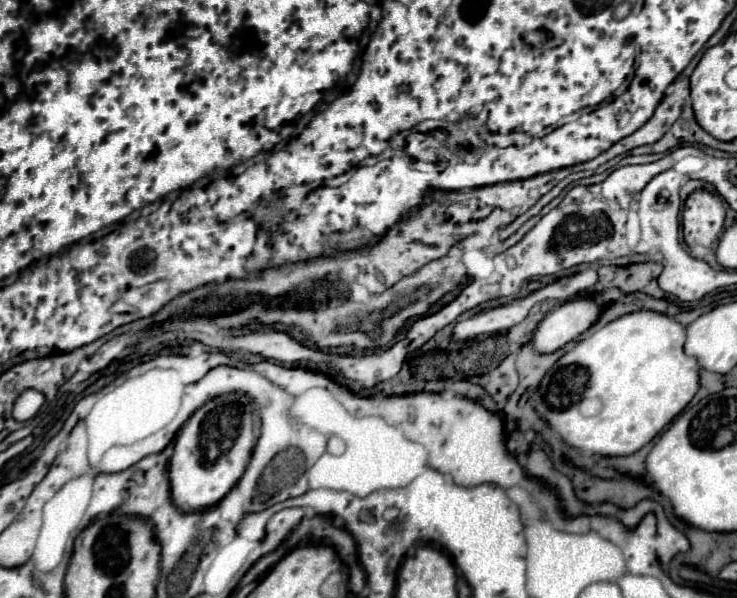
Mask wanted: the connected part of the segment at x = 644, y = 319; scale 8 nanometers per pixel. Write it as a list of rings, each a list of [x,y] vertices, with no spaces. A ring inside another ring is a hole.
[[[640,310],[620,316],[576,342],[576,346],[546,372],[538,390],[532,394],[534,410],[568,446],[578,452],[606,458],[630,456],[662,432],[664,426],[688,406],[700,386],[700,366],[696,364],[696,358],[684,354],[684,340],[684,326],[666,314]]]

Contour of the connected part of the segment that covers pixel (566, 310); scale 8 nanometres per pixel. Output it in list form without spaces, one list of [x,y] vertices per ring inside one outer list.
[[[572,298],[568,302],[558,304],[532,332],[530,346],[538,354],[550,354],[560,350],[570,340],[578,338],[586,332],[600,316],[602,308],[596,300],[588,298]]]

